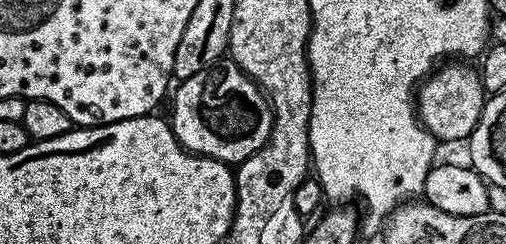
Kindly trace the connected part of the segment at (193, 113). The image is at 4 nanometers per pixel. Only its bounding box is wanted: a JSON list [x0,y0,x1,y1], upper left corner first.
[169,61,273,165]

